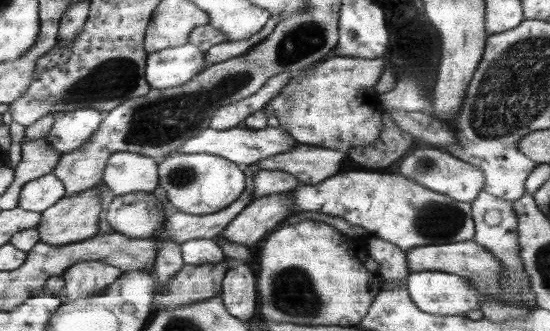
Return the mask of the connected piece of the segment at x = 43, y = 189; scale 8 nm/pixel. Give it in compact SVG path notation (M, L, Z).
M51 173L24 186L20 207L43 214L61 202L67 194L68 189L63 181Z

